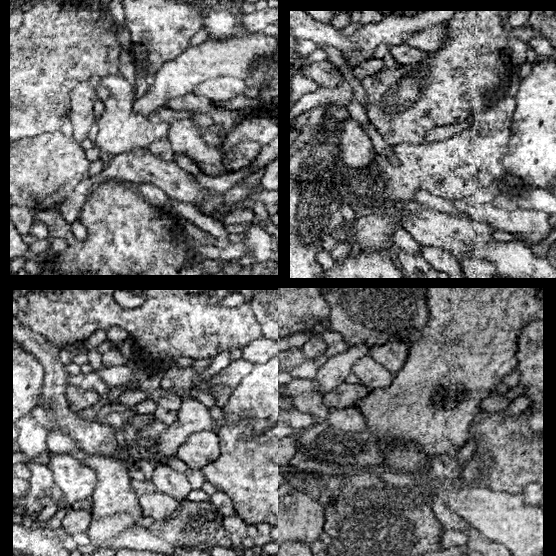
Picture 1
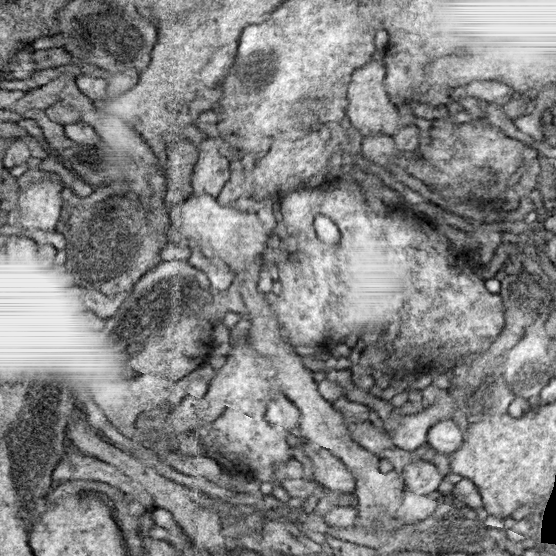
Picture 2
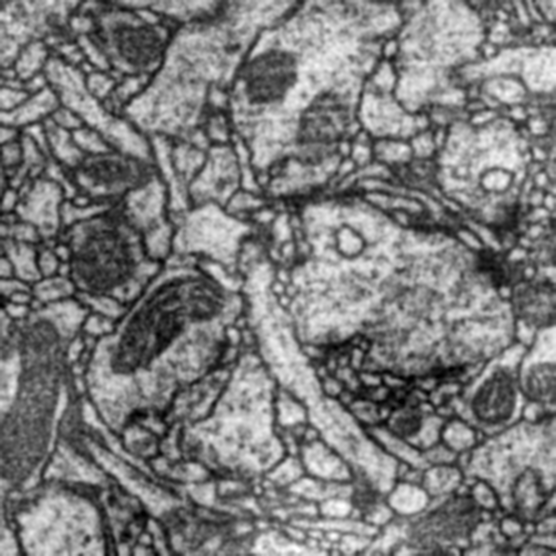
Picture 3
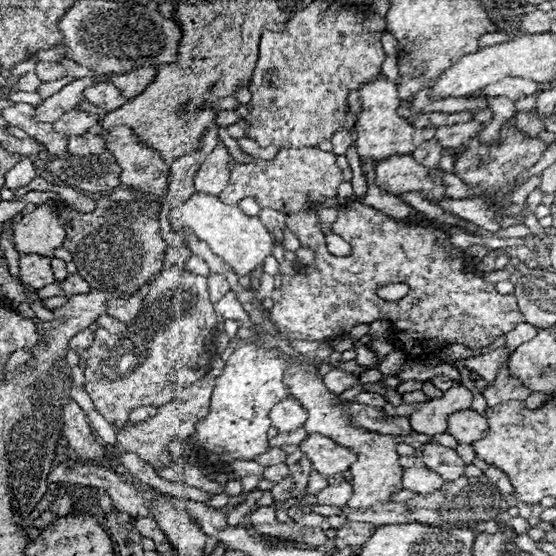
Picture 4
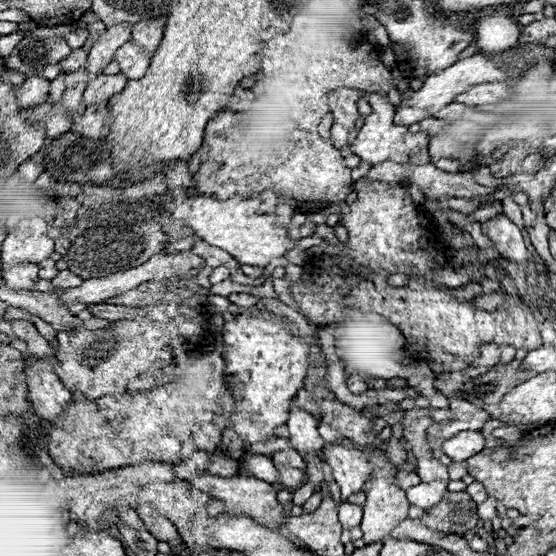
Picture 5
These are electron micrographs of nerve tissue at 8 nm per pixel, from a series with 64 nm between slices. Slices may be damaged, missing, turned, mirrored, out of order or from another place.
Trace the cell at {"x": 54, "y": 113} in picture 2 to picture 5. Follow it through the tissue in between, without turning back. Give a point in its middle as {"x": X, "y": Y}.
{"x": 97, "y": 89}

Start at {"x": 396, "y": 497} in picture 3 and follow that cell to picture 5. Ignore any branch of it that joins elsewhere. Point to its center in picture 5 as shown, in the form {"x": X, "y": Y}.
{"x": 424, "y": 495}

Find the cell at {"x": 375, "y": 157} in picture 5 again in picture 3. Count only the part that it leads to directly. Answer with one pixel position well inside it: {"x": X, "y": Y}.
{"x": 381, "y": 115}

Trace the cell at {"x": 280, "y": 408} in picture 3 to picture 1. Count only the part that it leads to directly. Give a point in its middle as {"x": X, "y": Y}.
{"x": 33, "y": 437}

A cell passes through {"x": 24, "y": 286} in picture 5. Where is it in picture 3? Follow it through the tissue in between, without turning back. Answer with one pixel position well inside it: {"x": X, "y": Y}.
{"x": 24, "y": 257}

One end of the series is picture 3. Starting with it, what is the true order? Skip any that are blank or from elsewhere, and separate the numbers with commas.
3, 2, 4, 1, 5

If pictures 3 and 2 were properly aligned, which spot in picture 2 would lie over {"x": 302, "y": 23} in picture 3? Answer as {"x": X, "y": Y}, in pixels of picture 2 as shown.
{"x": 291, "y": 15}

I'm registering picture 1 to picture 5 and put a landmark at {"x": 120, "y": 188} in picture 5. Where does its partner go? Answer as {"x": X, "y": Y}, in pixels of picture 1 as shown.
{"x": 384, "y": 472}

